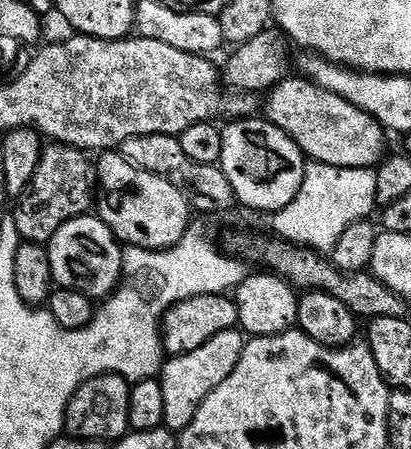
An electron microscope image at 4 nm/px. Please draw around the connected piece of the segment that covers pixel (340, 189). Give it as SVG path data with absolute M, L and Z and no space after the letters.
M309 163L304 170L302 190L281 212L271 217L272 228L279 239L289 245L301 244L316 252L331 253L333 246L342 238L346 226L369 219L378 208L378 178L371 168L339 168L325 164Z

